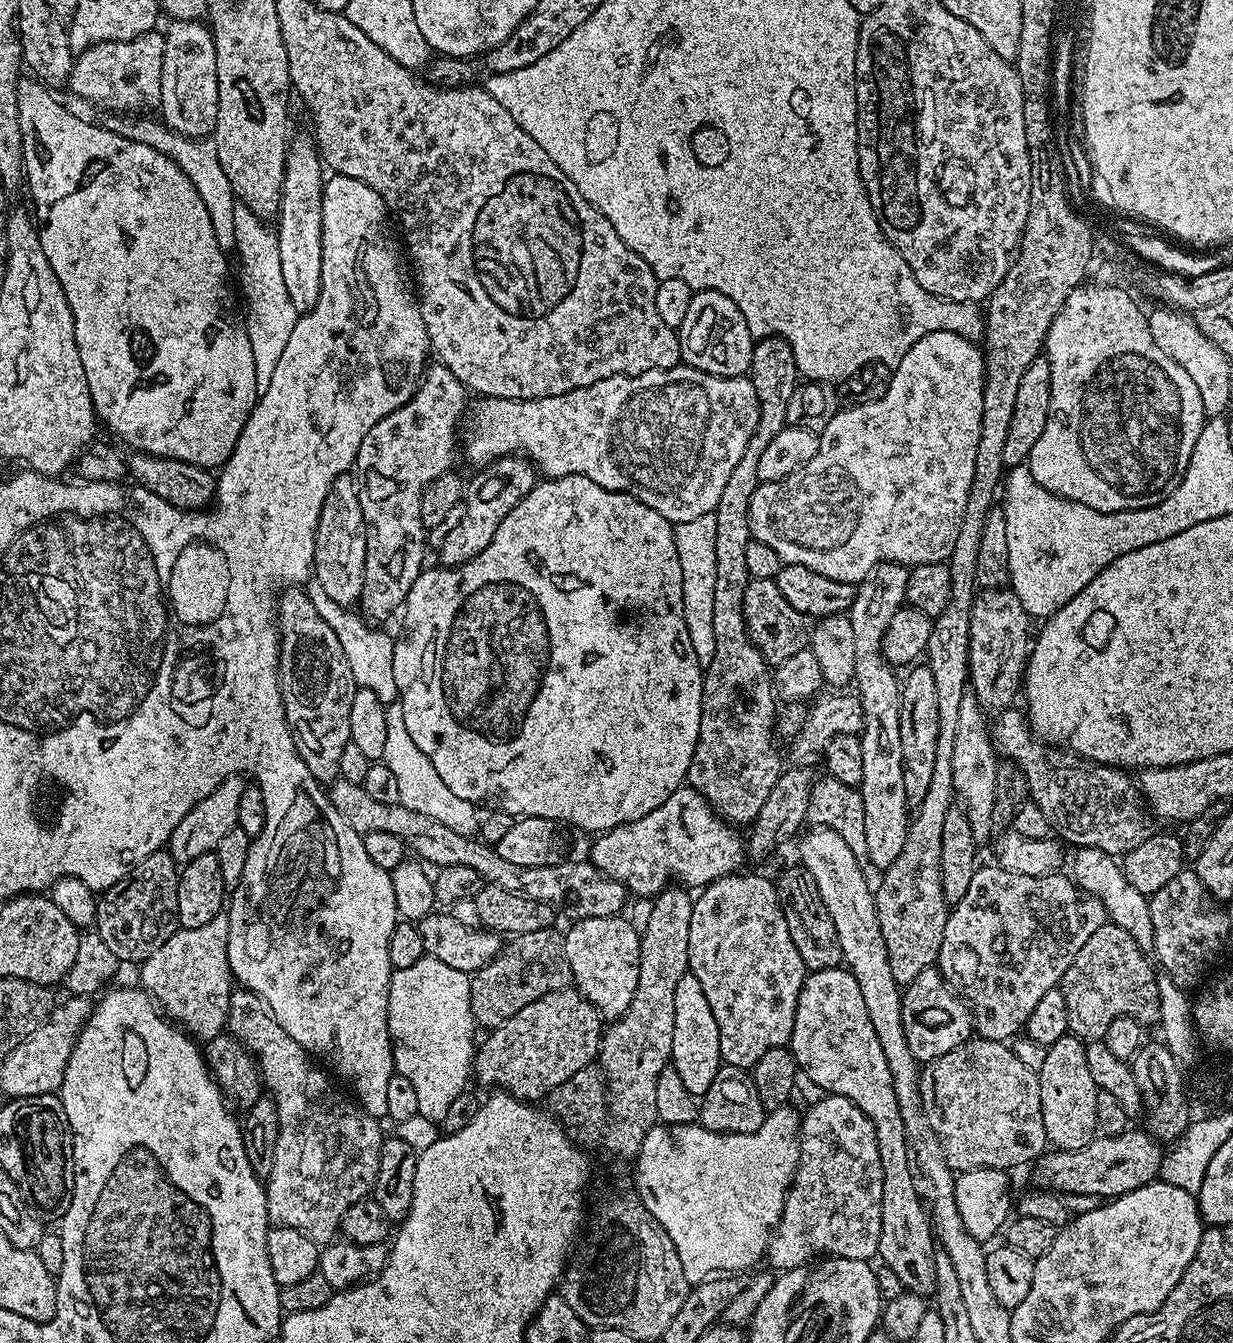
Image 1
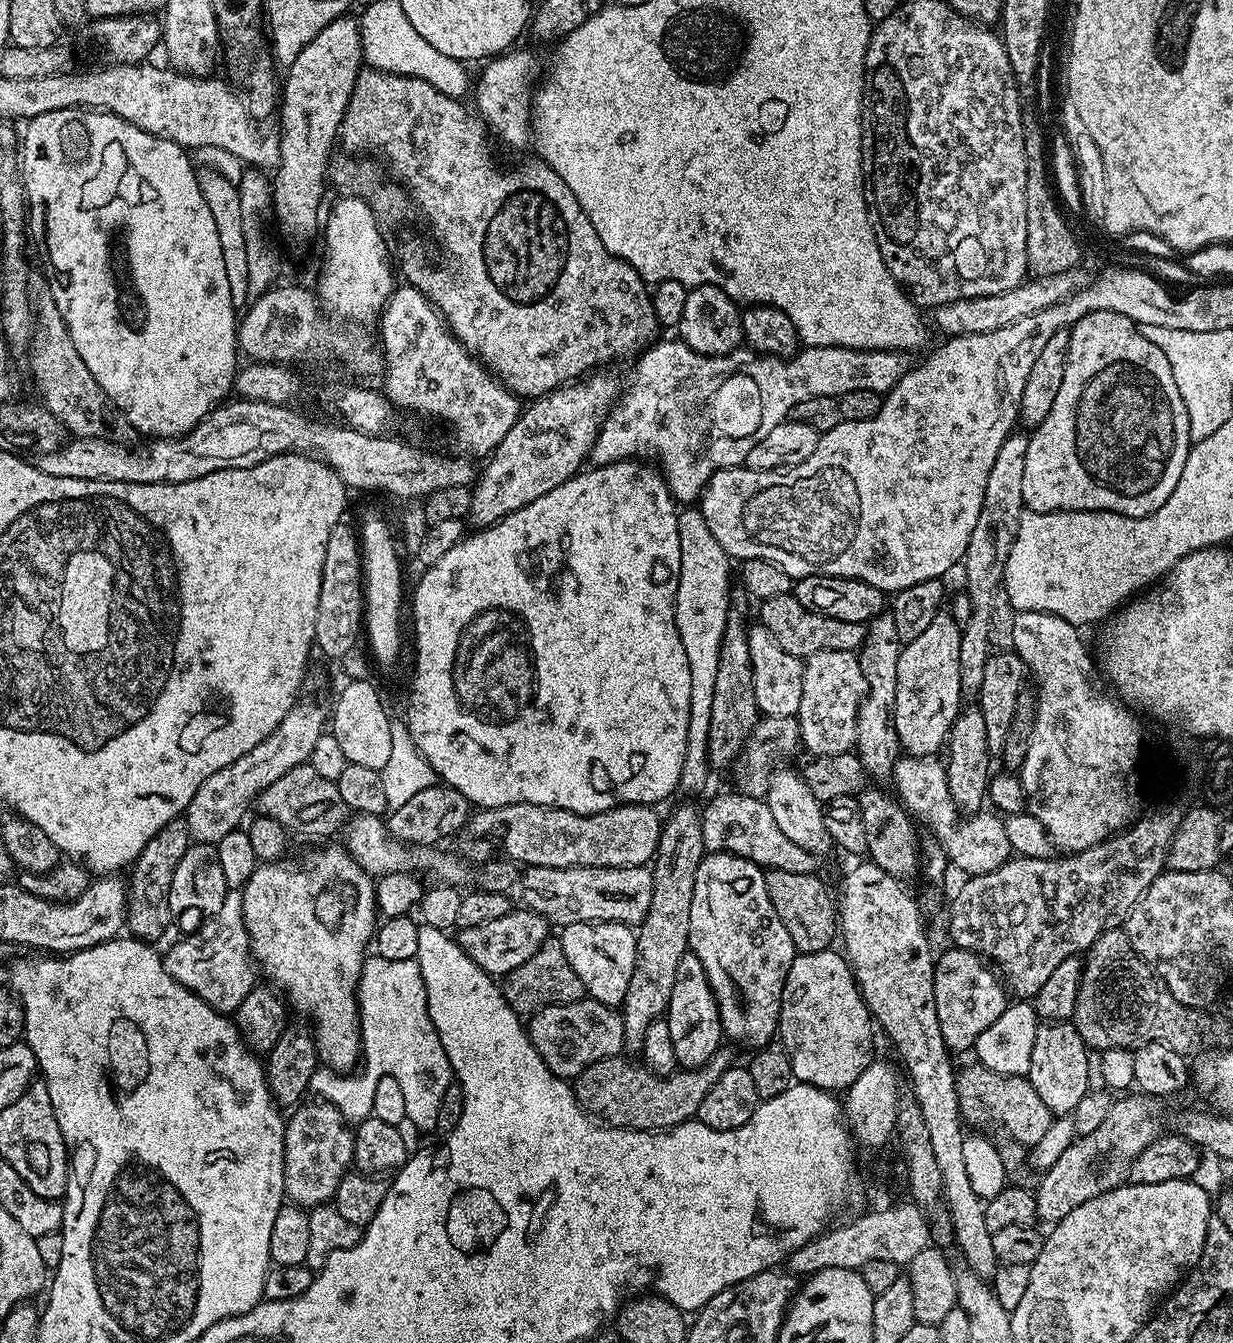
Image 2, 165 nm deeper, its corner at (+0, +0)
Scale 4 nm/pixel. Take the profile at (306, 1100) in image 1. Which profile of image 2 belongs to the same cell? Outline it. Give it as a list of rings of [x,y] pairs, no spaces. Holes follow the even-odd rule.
[[[324,1102],[308,1103],[301,1103],[287,1117],[283,1161],[287,1199],[297,1206],[311,1210],[329,1203],[335,1197],[342,1178],[349,1175],[354,1164],[356,1137],[349,1121],[345,1120],[338,1109]]]

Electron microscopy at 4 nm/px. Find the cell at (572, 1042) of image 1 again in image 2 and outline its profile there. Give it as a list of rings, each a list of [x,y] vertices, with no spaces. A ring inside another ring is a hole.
[[[585,998],[569,1004],[551,1004],[541,1008],[527,1021],[526,1031],[538,1054],[546,1062],[546,1066],[554,1075],[561,1078],[575,1078],[586,1066],[598,1062],[602,1058],[621,1055],[624,1046],[624,1018],[615,1007],[603,1004],[591,998]]]

